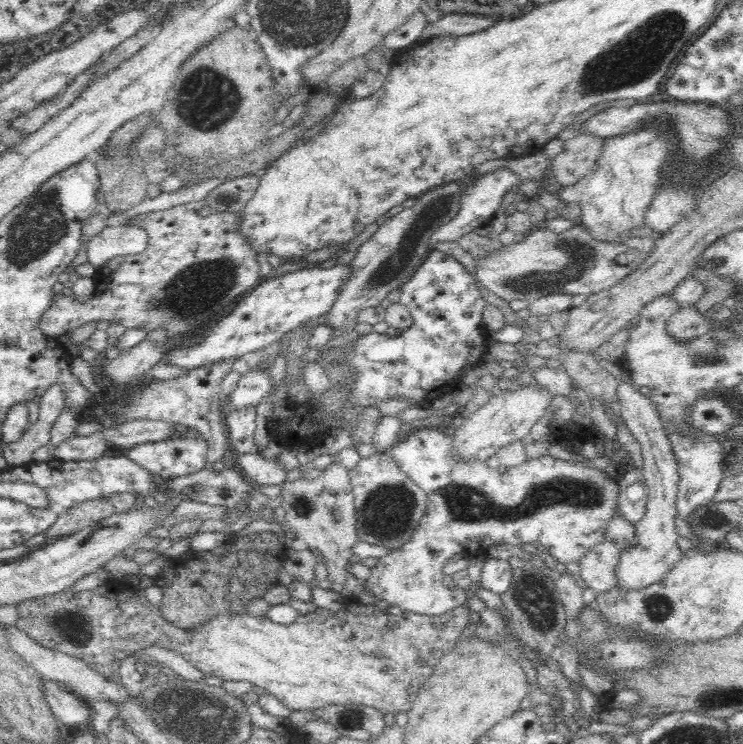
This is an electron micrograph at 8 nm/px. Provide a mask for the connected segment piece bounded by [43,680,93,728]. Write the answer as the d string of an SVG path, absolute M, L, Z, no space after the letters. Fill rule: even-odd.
M44 681L45 700L50 709L63 728L89 727L93 711L84 700L78 698L74 693L66 691L56 682Z

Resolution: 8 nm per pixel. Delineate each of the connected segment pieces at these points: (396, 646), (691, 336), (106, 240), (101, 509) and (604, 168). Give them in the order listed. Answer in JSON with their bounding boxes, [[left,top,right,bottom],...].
[[16,580,480,715],[667,306,714,343],[88,226,148,271],[45,498,115,540],[559,126,674,243]]

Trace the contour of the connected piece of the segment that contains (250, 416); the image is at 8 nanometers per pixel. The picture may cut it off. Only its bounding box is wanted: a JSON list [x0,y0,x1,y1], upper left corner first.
[224,406,256,455]

